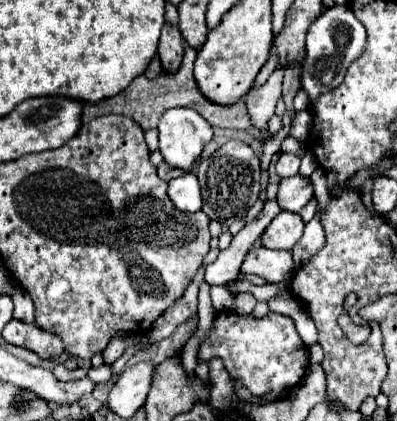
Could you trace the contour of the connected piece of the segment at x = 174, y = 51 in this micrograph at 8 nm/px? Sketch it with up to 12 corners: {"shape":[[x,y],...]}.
{"shape":[[162,27],[158,57],[166,73],[176,73],[184,57],[178,27]]}

